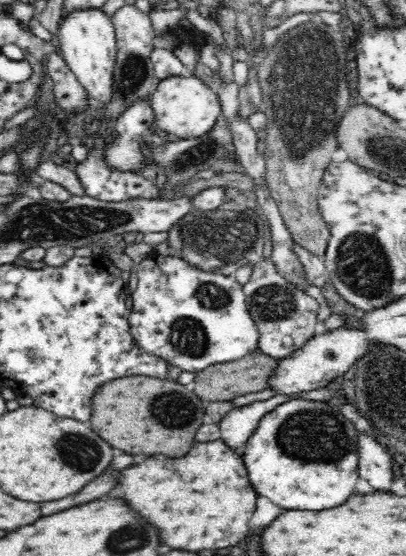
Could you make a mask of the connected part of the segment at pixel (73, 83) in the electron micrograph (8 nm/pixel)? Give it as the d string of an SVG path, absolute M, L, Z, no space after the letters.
M56 52L46 54L44 68L54 81L54 92L56 93L56 103L61 110L76 112L84 106L88 106L88 96L85 89L80 87L78 79L74 73L66 66L66 61L61 53Z

